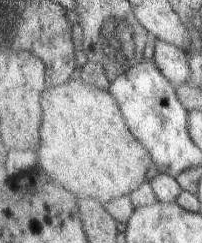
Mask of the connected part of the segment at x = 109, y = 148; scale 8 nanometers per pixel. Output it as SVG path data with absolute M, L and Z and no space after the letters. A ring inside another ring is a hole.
M84 79L71 80L63 86L45 92L45 146L41 152L40 168L52 179L75 192L80 198L95 198L103 203L133 195L143 184L161 174L160 166L149 148L137 139L129 127L120 101L106 89L87 83Z

